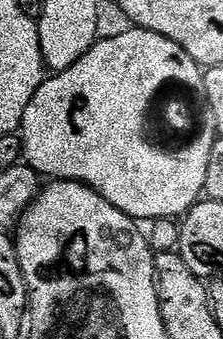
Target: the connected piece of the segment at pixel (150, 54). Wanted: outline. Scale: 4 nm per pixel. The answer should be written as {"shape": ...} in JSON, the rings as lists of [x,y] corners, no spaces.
{"shape":[[[128,27],[125,33],[106,37],[97,40],[74,67],[53,72],[38,87],[18,130],[23,141],[23,160],[41,178],[77,181],[90,186],[118,207],[118,211],[137,222],[183,218],[201,200],[206,169],[200,169],[200,165],[184,165],[184,161],[192,161],[192,157],[164,157],[164,153],[148,149],[144,137],[140,137],[140,117],[144,117],[144,105],[148,105],[148,97],[152,97],[152,89],[156,89],[160,81],[184,77],[184,81],[196,81],[196,85],[200,85],[204,81],[202,66],[181,45],[154,31]]]}

